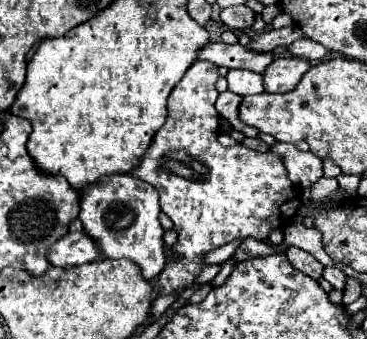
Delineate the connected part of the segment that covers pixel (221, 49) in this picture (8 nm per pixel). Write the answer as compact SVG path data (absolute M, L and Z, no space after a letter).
M207 43L199 51L199 59L213 61L218 67L251 69L255 73L263 73L267 69L267 65L275 57L273 57L271 51L257 53L257 51L251 51L249 47L245 47L241 43L235 43L235 45L227 45L227 43Z

